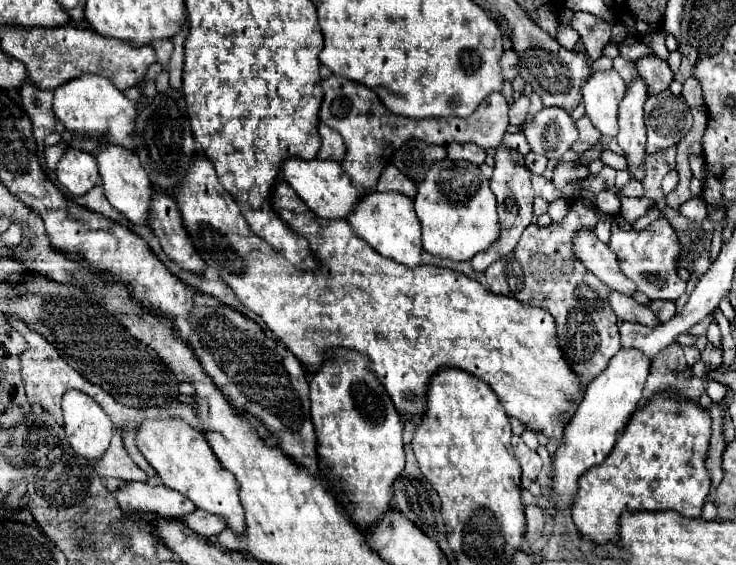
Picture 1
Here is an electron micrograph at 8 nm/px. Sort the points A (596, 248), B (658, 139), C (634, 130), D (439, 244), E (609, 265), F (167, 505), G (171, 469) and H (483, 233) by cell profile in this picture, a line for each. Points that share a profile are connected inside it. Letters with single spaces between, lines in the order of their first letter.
A E
B
C
D H
F
G

